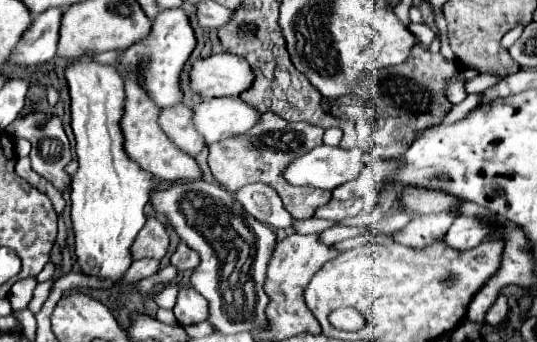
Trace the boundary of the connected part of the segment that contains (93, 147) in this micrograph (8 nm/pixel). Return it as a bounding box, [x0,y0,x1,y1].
[64,55,156,283]

